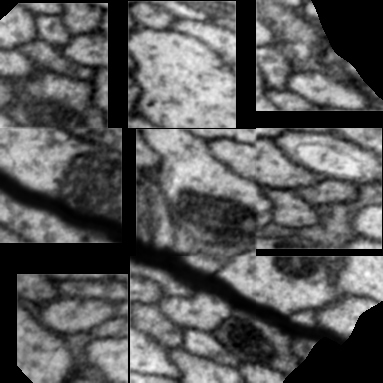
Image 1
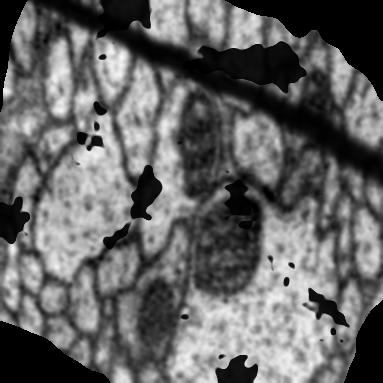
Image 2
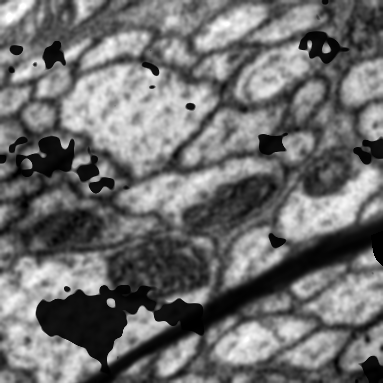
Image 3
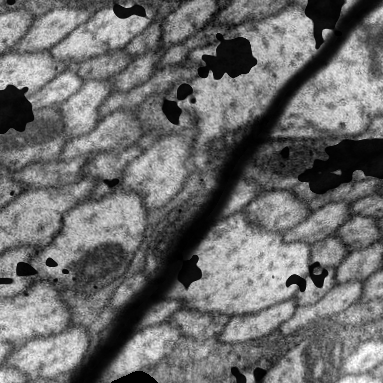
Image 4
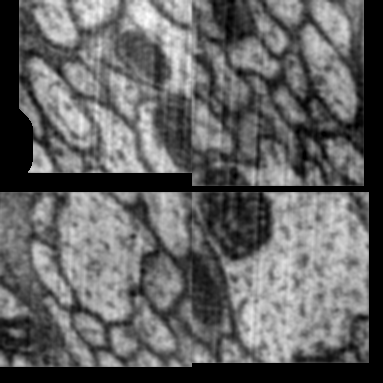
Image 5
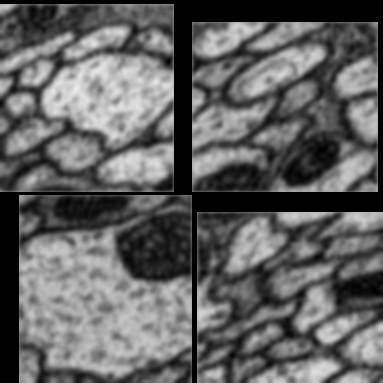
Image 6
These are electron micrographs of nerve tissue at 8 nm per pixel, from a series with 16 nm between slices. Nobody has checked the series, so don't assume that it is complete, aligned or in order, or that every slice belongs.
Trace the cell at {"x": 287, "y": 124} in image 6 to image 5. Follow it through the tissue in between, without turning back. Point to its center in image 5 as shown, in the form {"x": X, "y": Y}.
{"x": 125, "y": 94}

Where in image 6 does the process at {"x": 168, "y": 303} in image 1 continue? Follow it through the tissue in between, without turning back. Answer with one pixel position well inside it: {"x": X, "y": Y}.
{"x": 319, "y": 303}

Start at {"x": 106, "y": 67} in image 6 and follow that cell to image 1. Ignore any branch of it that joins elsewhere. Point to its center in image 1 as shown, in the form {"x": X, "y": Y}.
{"x": 186, "y": 88}

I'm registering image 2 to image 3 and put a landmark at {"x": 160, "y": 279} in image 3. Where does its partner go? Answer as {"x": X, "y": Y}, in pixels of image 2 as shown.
{"x": 239, "y": 246}

